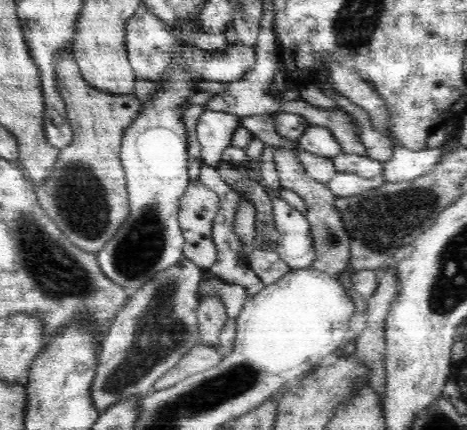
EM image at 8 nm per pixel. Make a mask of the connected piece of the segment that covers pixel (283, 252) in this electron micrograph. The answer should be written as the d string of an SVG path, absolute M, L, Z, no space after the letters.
M265 187L272 203L275 227L279 232L276 251L292 269L307 268L316 257L311 237L310 223L306 216L276 197Z

